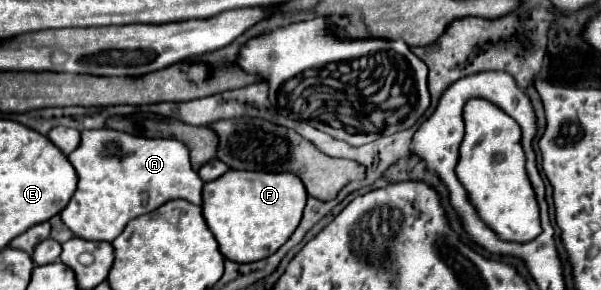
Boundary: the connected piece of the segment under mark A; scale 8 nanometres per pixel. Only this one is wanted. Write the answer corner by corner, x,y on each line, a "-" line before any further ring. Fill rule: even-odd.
112,129
82,131
80,147
72,151
72,155
68,155
68,161
78,173
78,189
60,213
60,217
76,237
84,237
88,241
114,241
130,219
146,215
170,199
186,199
194,205
202,205
204,181
198,177
196,171
192,171
186,145
176,139
146,139
-
108,147
114,147
116,151
112,159
104,159
104,155
100,155
100,151

